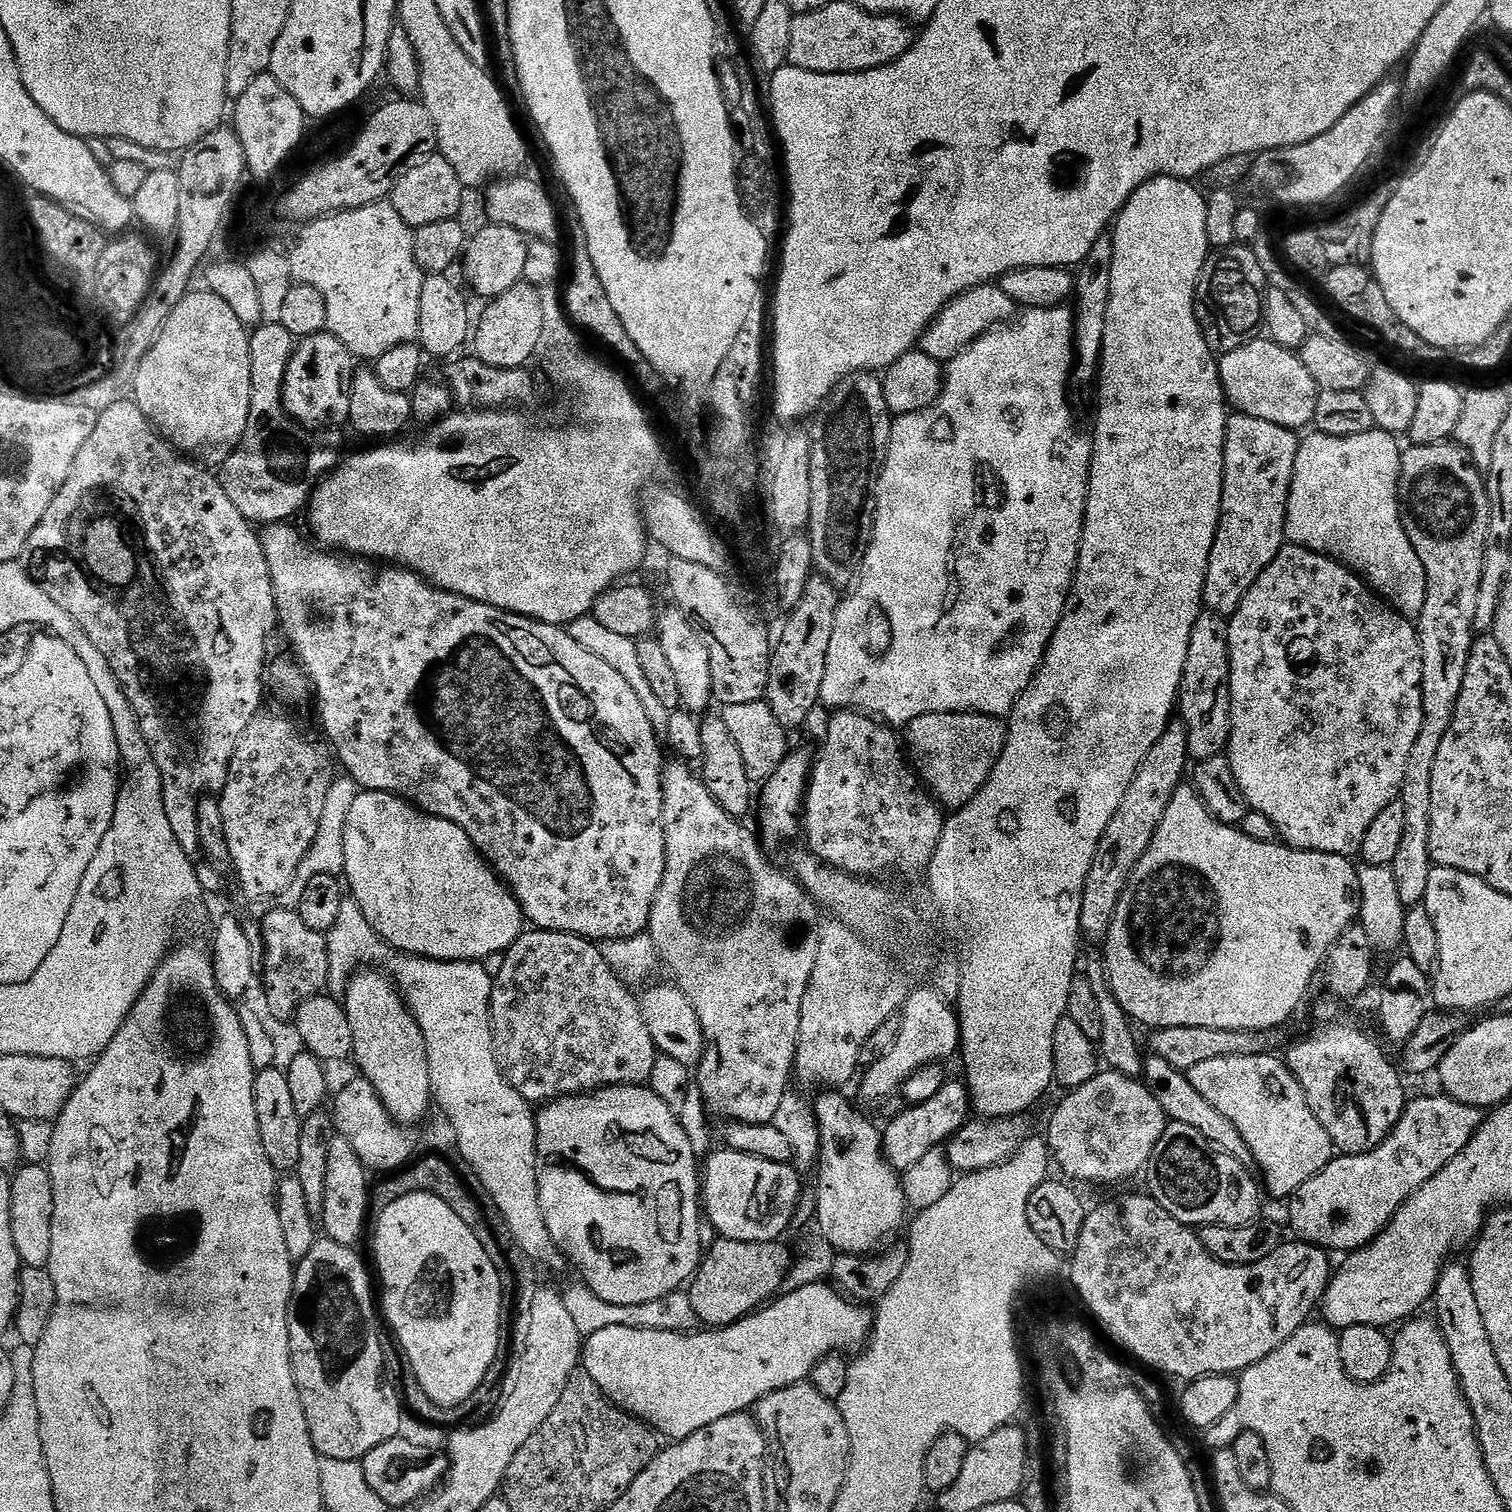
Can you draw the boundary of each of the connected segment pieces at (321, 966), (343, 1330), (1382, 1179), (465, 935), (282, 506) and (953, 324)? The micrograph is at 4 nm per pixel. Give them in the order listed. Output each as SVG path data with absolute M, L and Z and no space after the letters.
M275 906L260 920L262 942L265 943L264 1000L268 1003L267 1015L276 1020L295 1021L296 1011L310 998L321 995L328 988L330 958L325 933L310 930L302 922L299 911Z
M317 1239L310 1254L299 1260L294 1268L288 1329L292 1373L302 1410L306 1414L312 1445L323 1458L363 1461L374 1446L382 1446L401 1435L405 1409L397 1385L395 1388L384 1381L384 1348L380 1345L380 1332L376 1329L378 1308L372 1305L374 1280L368 1277L368 1268L360 1261L358 1253L356 1248L347 1248L333 1240Z
M1447 1094L1439 1095L1409 1099L1404 1105L1404 1117L1396 1123L1396 1129L1374 1150L1357 1156L1337 1155L1317 1176L1297 1190L1290 1204L1292 1228L1300 1235L1297 1237L1301 1241L1333 1253L1351 1254L1358 1248L1365 1248L1391 1222L1393 1214L1406 1202L1406 1198L1410 1198L1410 1194L1414 1194L1414 1190L1434 1178L1442 1166L1458 1158L1458 1154L1484 1125L1486 1116L1479 1108L1458 1102Z
M367 790L359 793L350 809L350 814L346 816L344 858L343 875L346 877L351 899L356 901L356 905L362 910L366 922L370 922L372 929L384 939L385 944L391 944L398 952L409 952L412 956L425 956L431 960L484 962L487 961L487 956L497 955L496 957L499 957L507 952L508 947L520 937L521 932L525 931L526 921L524 911L520 909L520 903L516 901L511 888L497 876L496 869L481 856L474 846L474 842L470 842L466 830L462 830L454 822L443 820L437 816L430 816L428 813L420 811L416 805L401 800L399 796L392 796L389 792L369 792Z
M261 323L251 329L250 342L250 414L240 445L232 451L218 472L226 498L234 502L238 514L242 514L253 525L267 526L291 521L296 511L303 509L311 500L317 483L337 467L340 456L340 440L336 434L321 434L316 430L303 428L290 419L282 402L282 386L286 378L286 366L298 343L297 337L286 330L286 326Z
M989 282L980 284L968 292L960 295L949 302L933 320L931 326L924 332L919 342L919 351L930 354L930 358L947 362L953 360L958 354L962 354L979 338L1001 324L1009 323L1017 315L1018 305L1006 295L1000 288L999 283Z

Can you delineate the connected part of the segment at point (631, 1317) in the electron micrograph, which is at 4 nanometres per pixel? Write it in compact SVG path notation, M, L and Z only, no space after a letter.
M575 1283L562 1288L562 1295L566 1310L570 1313L570 1318L574 1318L574 1326L578 1326L581 1337L593 1336L598 1334L598 1330L607 1330L609 1326L630 1326L634 1330L666 1330L689 1334L701 1327L698 1314L694 1310L694 1302L687 1291L671 1292L666 1294L666 1298L642 1302L642 1306L614 1306L614 1302L602 1302L602 1298L594 1295L587 1284Z

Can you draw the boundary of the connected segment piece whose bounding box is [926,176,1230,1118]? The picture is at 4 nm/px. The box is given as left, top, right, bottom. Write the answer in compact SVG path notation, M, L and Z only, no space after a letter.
M1154 176L1151 180L1145 182L1131 198L1124 203L1124 208L1119 216L1114 220L1114 231L1111 233L1114 242L1114 267L1110 273L1110 306L1106 310L1106 334L1104 335L1104 345L1100 355L1100 367L1098 369L1098 385L1100 384L1100 409L1096 412L1096 433L1091 433L1092 442L1092 466L1088 470L1088 501L1084 511L1084 533L1080 539L1080 557L1076 563L1076 576L1072 580L1072 593L1068 596L1068 601L1064 607L1062 618L1052 635L1052 641L1048 643L1048 649L1044 655L1044 663L1034 674L1030 686L1018 698L1018 702L1013 706L1010 715L1006 720L1008 737L1004 743L1002 754L994 766L988 781L981 786L978 794L966 802L966 806L955 809L945 819L942 838L934 850L932 860L928 863L926 877L928 884L932 887L932 896L936 899L936 904L940 907L940 916L944 919L944 924L948 927L948 932L952 935L954 951L962 966L962 990L958 1001L958 1015L960 1018L960 1043L962 1045L962 1057L964 1056L964 1076L968 1086L968 1094L972 1098L972 1107L975 1115L980 1118L995 1118L998 1116L1022 1116L1025 1115L1044 1095L1048 1092L1048 1087L1054 1084L1054 1030L1058 1030L1058 1022L1068 1011L1066 998L1070 998L1070 982L1077 976L1076 955L1080 952L1082 945L1082 933L1080 931L1080 915L1082 914L1082 894L1086 886L1086 874L1090 874L1090 862L1098 850L1098 842L1102 834L1106 834L1106 826L1110 818L1114 818L1114 810L1118 810L1118 805L1122 803L1122 798L1126 798L1126 790L1130 790L1130 782L1134 782L1136 771L1142 766L1146 754L1162 738L1166 726L1172 723L1174 713L1178 708L1178 697L1180 694L1180 683L1184 677L1184 667L1186 666L1186 654L1190 650L1190 634L1194 630L1194 622L1200 617L1204 608L1204 583L1206 582L1206 566L1210 562L1210 550L1214 546L1214 538L1218 530L1220 521L1220 503L1222 502L1222 482L1224 481L1224 435L1228 425L1230 415L1229 405L1226 403L1224 387L1220 381L1220 365L1212 348L1206 342L1206 338L1200 329L1200 323L1196 321L1196 284L1200 280L1200 272L1204 268L1204 262L1210 255L1208 239L1206 238L1206 196L1202 191L1196 189L1195 183L1179 180L1173 176Z

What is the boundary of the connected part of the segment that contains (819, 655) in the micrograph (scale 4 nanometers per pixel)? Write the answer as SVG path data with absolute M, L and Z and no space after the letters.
M813 574L802 594L802 602L787 617L784 629L780 632L780 641L775 641L772 658L768 661L768 691L766 699L770 710L774 710L774 718L782 722L782 726L789 730L800 728L812 716L812 711L820 704L822 678L826 674L826 654L830 654L830 638L834 635L836 610L842 603L841 593L826 577Z

